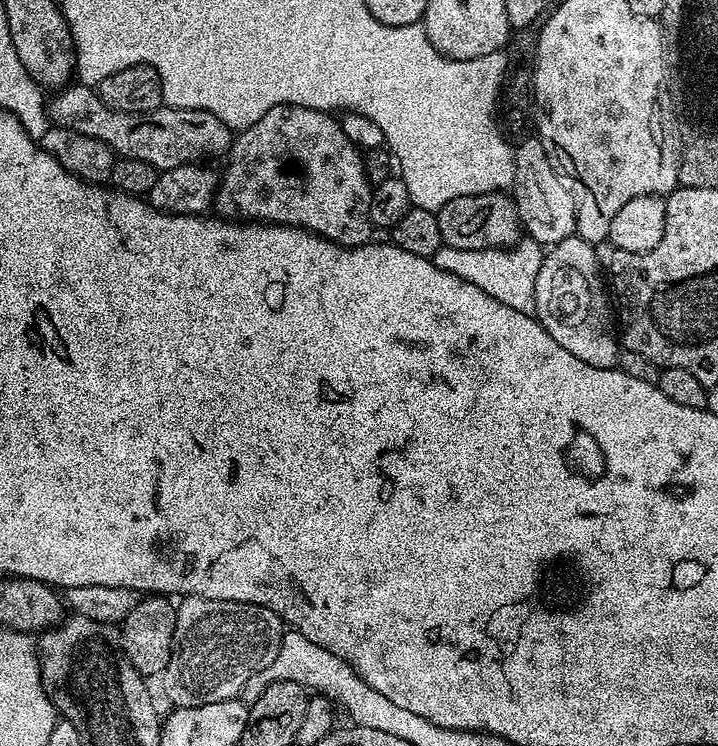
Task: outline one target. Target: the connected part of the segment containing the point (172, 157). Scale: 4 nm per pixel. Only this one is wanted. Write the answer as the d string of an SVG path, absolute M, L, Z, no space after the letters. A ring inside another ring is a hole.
M79 82L53 96L56 97L50 100L50 116L59 127L98 138L98 142L106 142L117 157L146 162L157 170L204 162L207 156L223 157L232 147L233 129L228 128L222 118L206 110L161 106L153 112L119 112L106 106L95 87Z

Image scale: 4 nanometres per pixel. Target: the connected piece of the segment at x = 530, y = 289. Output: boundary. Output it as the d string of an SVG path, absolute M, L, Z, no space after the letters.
M521 238L512 247L507 248L452 249L441 246L430 259L434 266L438 266L438 270L446 270L446 274L454 274L478 286L478 290L490 294L490 298L498 298L502 306L532 314L536 311L534 286L545 255L545 249L539 242Z

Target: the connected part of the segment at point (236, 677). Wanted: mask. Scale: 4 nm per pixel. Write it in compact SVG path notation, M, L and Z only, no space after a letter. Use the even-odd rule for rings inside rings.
M201 596L183 597L176 607L176 633L173 635L172 656L162 675L164 692L169 705L178 708L206 706L210 702L234 700L241 695L243 686L254 674L270 666L278 658L278 646L282 642L286 625L280 615L266 606L215 600Z

